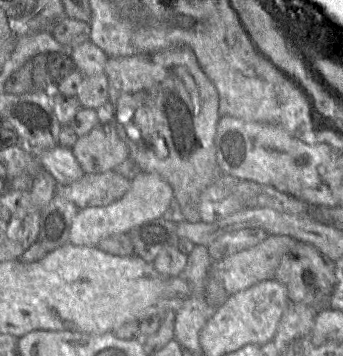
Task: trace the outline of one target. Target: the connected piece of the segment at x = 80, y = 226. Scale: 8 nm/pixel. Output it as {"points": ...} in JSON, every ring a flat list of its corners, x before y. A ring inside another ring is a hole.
{"points":[[140,172,131,180,130,189,120,199,107,206,79,209,72,222,69,243,96,246,109,234,128,233,135,226,160,218,173,205,173,197,173,188,164,178,156,173]]}

